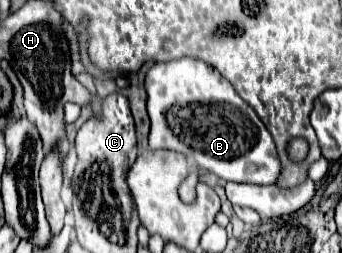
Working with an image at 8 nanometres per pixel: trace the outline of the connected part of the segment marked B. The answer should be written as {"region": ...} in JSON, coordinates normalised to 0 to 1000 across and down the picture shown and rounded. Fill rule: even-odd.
{"region":[[[535,225],[453,249],[424,304],[430,447],[442,470],[436,581],[506,589],[547,613],[576,660],[658,715],[804,731],[822,708],[822,636],[792,526],[681,352],[670,320],[588,233]]]}

